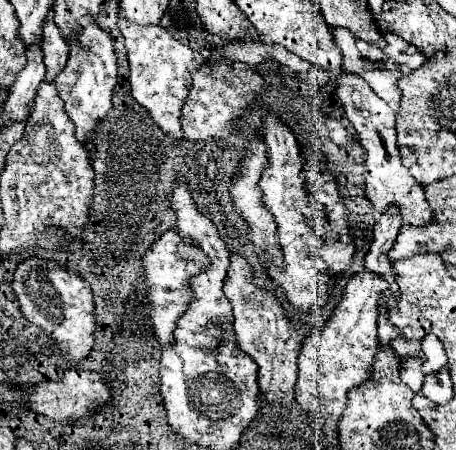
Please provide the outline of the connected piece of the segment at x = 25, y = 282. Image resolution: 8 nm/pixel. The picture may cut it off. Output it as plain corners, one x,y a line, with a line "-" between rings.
28,257
24,259
12,279
12,289
20,301
22,315
44,329
52,339
58,341
58,347
64,357
80,361
84,359
94,343
94,315
92,315
92,293
90,287
78,277
76,273
66,271
64,267
40,259
40,257

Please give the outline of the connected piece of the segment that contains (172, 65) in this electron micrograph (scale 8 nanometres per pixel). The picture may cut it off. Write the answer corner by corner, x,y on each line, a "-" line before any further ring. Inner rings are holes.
118,21
118,29
126,39
128,63
130,63
130,85
132,97
148,109
150,119
172,139
182,139
180,129
180,109
192,89
192,75
198,71
198,65
206,61
206,53
182,45
160,25
130,25
130,21

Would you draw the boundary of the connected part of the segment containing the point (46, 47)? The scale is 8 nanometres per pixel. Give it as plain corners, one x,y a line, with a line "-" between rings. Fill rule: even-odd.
50,9
50,21
46,23
42,53
44,53
44,65
46,65
46,81
50,83
58,77
58,73
64,69
68,59
68,45
62,41
58,27
54,27
52,9

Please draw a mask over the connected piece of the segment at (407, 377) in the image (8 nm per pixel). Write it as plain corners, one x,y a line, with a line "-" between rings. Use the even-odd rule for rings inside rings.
416,357
402,359
400,379
402,379
414,393
420,391
420,387
422,387
422,379
424,379
426,373
428,373
428,369
426,369
426,363
424,363
422,359
416,359

